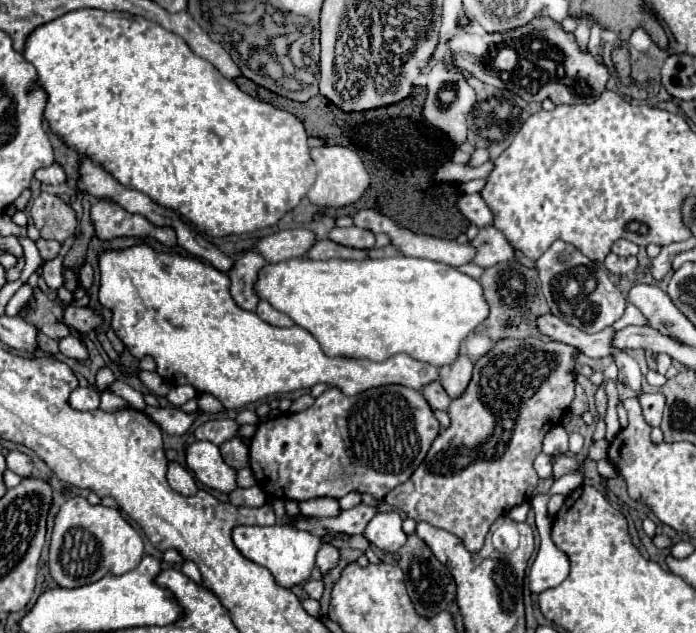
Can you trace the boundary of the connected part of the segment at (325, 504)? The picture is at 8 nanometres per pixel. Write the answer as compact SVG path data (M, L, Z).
M312 498L312 500L300 502L298 508L300 508L300 514L304 516L336 516L336 512L340 512L338 502L332 498Z

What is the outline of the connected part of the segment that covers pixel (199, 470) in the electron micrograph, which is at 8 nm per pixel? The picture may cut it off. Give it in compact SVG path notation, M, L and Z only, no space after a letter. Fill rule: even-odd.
M194 442L186 448L186 466L208 488L220 492L232 492L236 488L236 470L226 466L220 450L212 442Z

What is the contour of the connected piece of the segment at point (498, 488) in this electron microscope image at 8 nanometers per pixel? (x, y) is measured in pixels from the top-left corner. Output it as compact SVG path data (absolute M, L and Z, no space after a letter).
M500 340L492 352L476 362L468 392L448 406L450 426L436 436L426 460L414 470L408 482L398 484L386 494L386 504L404 510L416 522L428 522L456 534L470 552L478 552L492 522L508 514L514 506L528 502L536 490L538 474L532 464L542 452L546 432L560 422L574 400L574 378L570 370L574 368L576 354L576 348L556 340Z

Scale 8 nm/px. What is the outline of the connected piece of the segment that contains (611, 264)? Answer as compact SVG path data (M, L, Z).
M610 252L610 254L606 256L606 260L604 260L604 266L606 266L608 272L612 272L612 274L616 274L616 276L624 276L624 274L636 270L638 260L636 260L634 256L622 258L622 256L616 256L616 254Z

